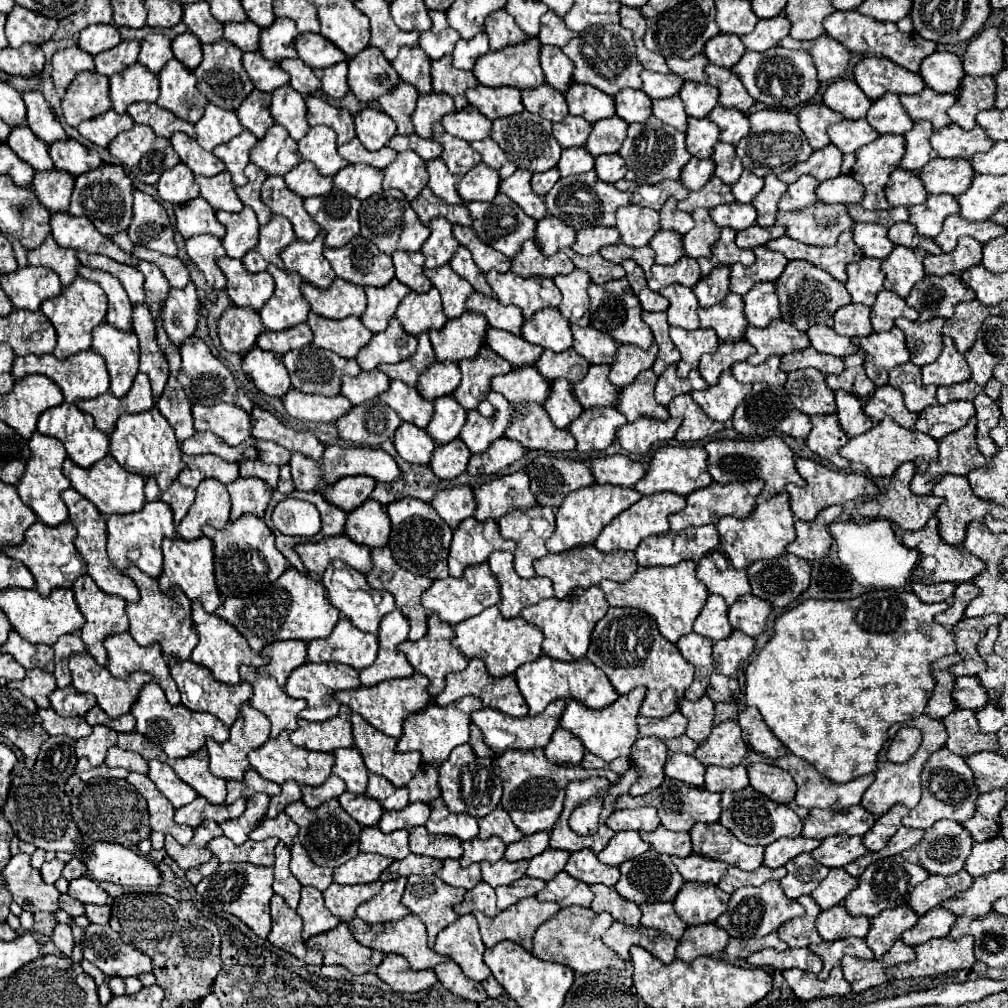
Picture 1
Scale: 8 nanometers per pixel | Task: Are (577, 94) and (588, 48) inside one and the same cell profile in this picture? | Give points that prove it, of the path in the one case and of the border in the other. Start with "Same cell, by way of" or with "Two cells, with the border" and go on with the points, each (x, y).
Two cells, with the border (573, 81), (582, 84), (589, 84), (590, 86), (598, 88), (598, 90), (601, 90), (606, 94), (611, 94), (612, 96), (614, 96)

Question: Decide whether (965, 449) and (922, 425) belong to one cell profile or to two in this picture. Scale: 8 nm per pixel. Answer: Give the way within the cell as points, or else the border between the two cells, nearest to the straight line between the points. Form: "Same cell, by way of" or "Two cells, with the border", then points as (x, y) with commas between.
Two cells, with the border (939, 441), (944, 436), (959, 430), (968, 423), (970, 418), (975, 417)

